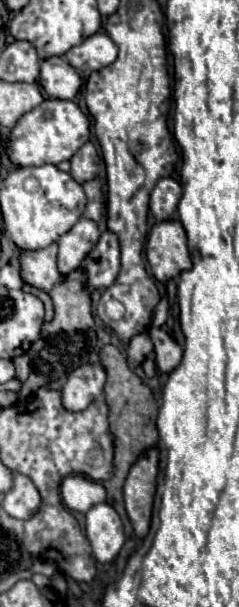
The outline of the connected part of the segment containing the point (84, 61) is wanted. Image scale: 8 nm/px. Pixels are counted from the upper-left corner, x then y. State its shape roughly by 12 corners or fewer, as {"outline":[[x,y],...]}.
{"outline":[[96,32],[64,54],[80,72],[112,64],[118,48]]}

